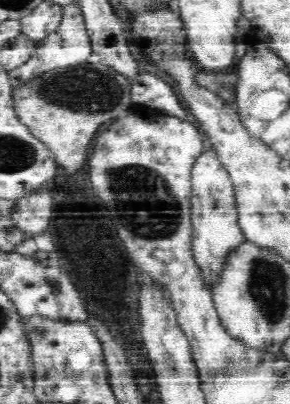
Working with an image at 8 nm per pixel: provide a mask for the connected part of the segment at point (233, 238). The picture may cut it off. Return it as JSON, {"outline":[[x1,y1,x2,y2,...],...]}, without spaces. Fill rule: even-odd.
{"outline":[[206,151,197,158,192,170,192,182,194,238,191,250,195,263,199,267,199,273,203,277,203,285,213,294,224,275,228,260,241,245,247,242,247,237,239,227,233,182,216,151]]}

